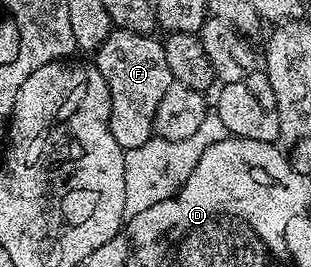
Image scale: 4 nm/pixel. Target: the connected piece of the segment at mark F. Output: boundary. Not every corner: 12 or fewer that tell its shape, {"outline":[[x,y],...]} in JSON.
{"outline":[[116,29],[95,53],[123,149],[154,139],[164,43]]}

